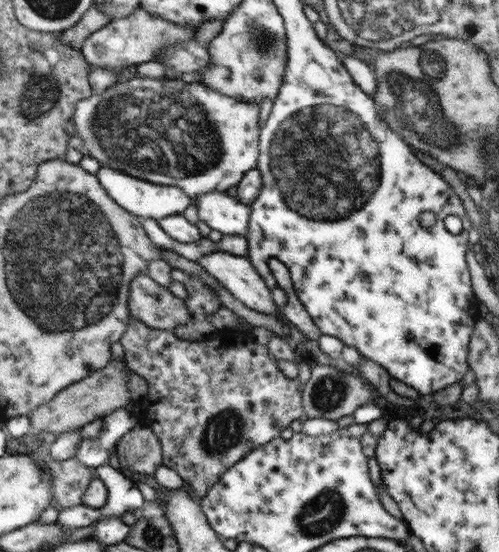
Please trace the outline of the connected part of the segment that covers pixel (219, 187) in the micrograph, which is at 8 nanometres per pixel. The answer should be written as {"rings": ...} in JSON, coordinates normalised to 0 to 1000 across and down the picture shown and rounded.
{"rings":[[[269,138],[255,147],[238,149],[232,154],[218,156],[196,170],[182,172],[168,179],[154,192],[154,199],[146,210],[146,223],[152,230],[152,243],[162,246],[172,263],[172,295],[180,301],[220,303],[236,308],[261,321],[277,322],[303,333],[325,337],[353,337],[361,341],[369,351],[383,362],[413,350],[433,346],[451,350],[461,339],[475,337],[477,326],[483,326],[489,317],[509,304],[513,283],[521,279],[521,268],[513,268],[517,259],[517,187],[499,187],[447,172],[419,156],[409,156],[405,150],[383,149],[367,150],[363,143],[307,143],[299,139]]]}

